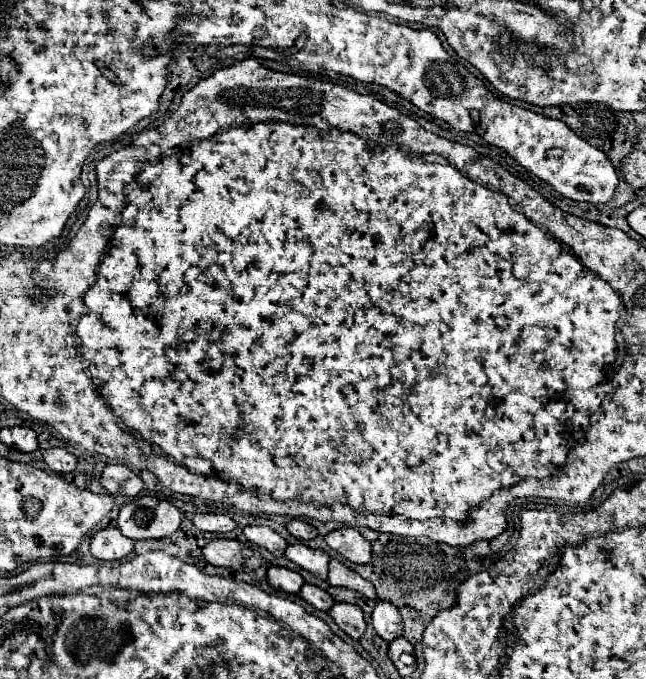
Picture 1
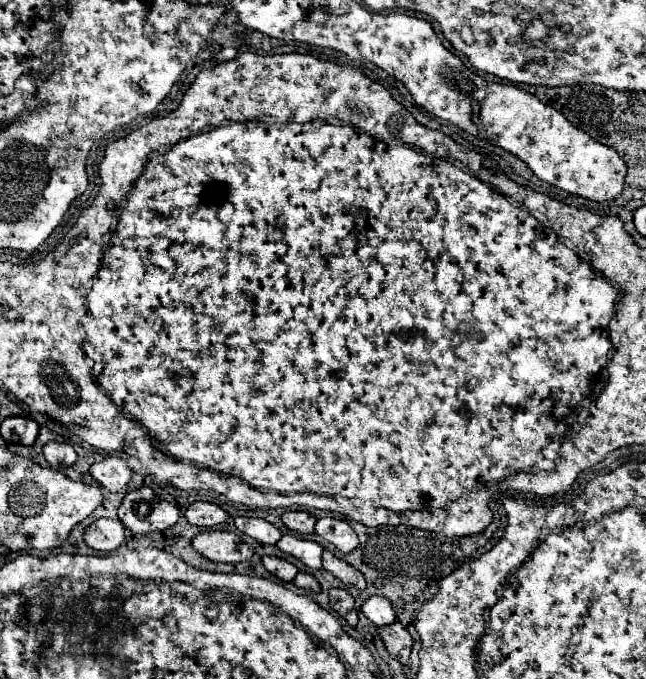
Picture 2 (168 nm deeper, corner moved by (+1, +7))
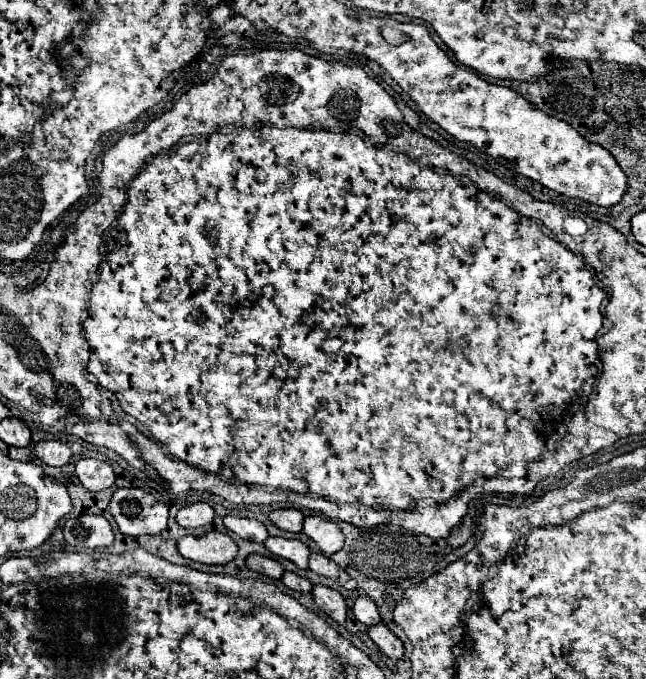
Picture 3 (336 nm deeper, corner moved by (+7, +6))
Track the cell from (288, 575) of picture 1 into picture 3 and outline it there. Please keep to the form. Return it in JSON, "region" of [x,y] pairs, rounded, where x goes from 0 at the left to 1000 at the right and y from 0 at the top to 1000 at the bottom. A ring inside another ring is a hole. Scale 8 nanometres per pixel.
{"region":[[[384,819],[381,822],[381,834],[393,842],[402,842],[409,848],[418,848],[418,851],[437,851],[440,845],[440,837],[433,834],[430,825],[424,822],[415,822],[415,819]]]}

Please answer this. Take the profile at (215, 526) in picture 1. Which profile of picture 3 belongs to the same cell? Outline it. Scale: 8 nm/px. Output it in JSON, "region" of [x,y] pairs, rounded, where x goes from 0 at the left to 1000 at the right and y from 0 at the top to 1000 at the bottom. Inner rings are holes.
{"region":[[[303,739],[294,745],[285,745],[276,751],[272,769],[282,778],[307,778],[307,775],[319,775],[331,766],[331,748],[316,742],[316,739]]]}

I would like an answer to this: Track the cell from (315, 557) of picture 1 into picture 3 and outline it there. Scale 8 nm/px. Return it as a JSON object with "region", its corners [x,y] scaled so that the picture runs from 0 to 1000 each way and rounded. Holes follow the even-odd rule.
{"region":[[[418,789],[409,804],[433,822],[443,822],[449,828],[455,828],[461,837],[477,837],[477,819],[480,819],[480,807],[464,798],[464,795],[443,795],[443,792],[430,792],[430,789]]]}

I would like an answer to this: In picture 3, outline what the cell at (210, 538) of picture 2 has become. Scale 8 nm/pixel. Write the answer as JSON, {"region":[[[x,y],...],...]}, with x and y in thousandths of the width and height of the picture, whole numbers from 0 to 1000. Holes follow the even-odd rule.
{"region":[[[325,781],[316,789],[282,789],[276,795],[276,813],[300,828],[313,831],[353,831],[365,822],[365,798],[337,781]]]}

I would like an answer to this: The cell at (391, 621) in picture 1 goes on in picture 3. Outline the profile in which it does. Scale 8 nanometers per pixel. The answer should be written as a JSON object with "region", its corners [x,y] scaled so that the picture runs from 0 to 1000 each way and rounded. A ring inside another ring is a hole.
{"region":[[[557,878],[545,895],[548,907],[554,916],[567,919],[567,922],[579,922],[585,919],[591,910],[588,910],[588,901],[585,901],[585,892],[579,890],[579,884],[573,878]]]}

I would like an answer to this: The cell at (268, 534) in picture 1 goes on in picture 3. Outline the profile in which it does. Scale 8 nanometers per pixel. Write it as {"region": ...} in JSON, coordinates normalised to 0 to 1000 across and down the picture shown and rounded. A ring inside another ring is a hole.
{"region":[[[350,760],[347,772],[356,784],[368,786],[378,795],[390,795],[390,798],[412,798],[415,792],[415,781],[406,769],[390,766],[390,763],[365,763],[365,760]]]}

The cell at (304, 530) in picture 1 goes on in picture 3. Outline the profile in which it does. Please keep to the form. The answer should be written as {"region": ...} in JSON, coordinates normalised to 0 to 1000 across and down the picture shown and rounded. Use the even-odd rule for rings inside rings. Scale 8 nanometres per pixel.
{"region":[[[443,748],[443,751],[424,751],[415,760],[433,781],[443,784],[467,784],[467,769],[471,769],[471,757],[464,751],[455,748]]]}

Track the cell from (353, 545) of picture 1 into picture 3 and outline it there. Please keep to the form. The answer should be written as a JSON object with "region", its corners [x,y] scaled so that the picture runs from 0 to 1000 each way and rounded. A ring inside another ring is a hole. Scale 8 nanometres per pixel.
{"region":[[[474,760],[467,784],[477,792],[483,792],[505,819],[529,810],[529,804],[533,804],[533,786],[523,778],[523,772],[514,766],[505,766],[498,760]]]}

